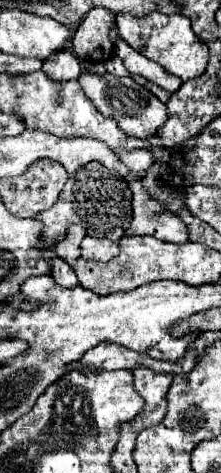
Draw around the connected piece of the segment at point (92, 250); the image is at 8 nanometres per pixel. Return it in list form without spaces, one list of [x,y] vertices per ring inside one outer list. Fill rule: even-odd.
[[[86,236],[82,240],[82,258],[84,260],[108,262],[116,254],[118,254],[118,244],[116,242],[102,240],[102,238],[90,238],[90,236]]]

